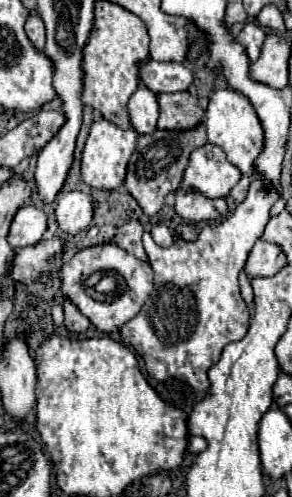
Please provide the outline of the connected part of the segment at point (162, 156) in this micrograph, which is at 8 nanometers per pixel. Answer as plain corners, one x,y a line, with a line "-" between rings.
198,123
194,129
188,129
188,131
156,129
150,135
138,135
138,147
132,153
132,159
128,163
124,185
146,215
156,215
160,211
160,207
164,205
164,197
168,193
174,193
180,187
190,153
206,143
208,143
208,137
206,137
204,123

